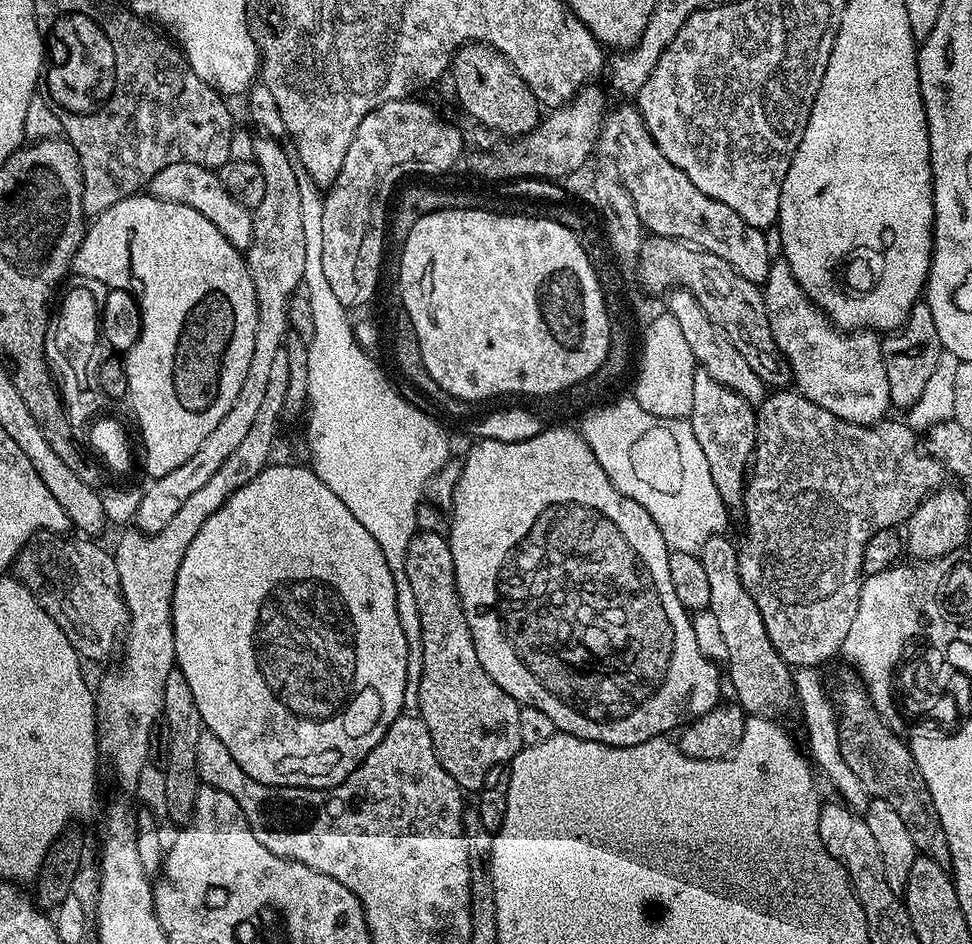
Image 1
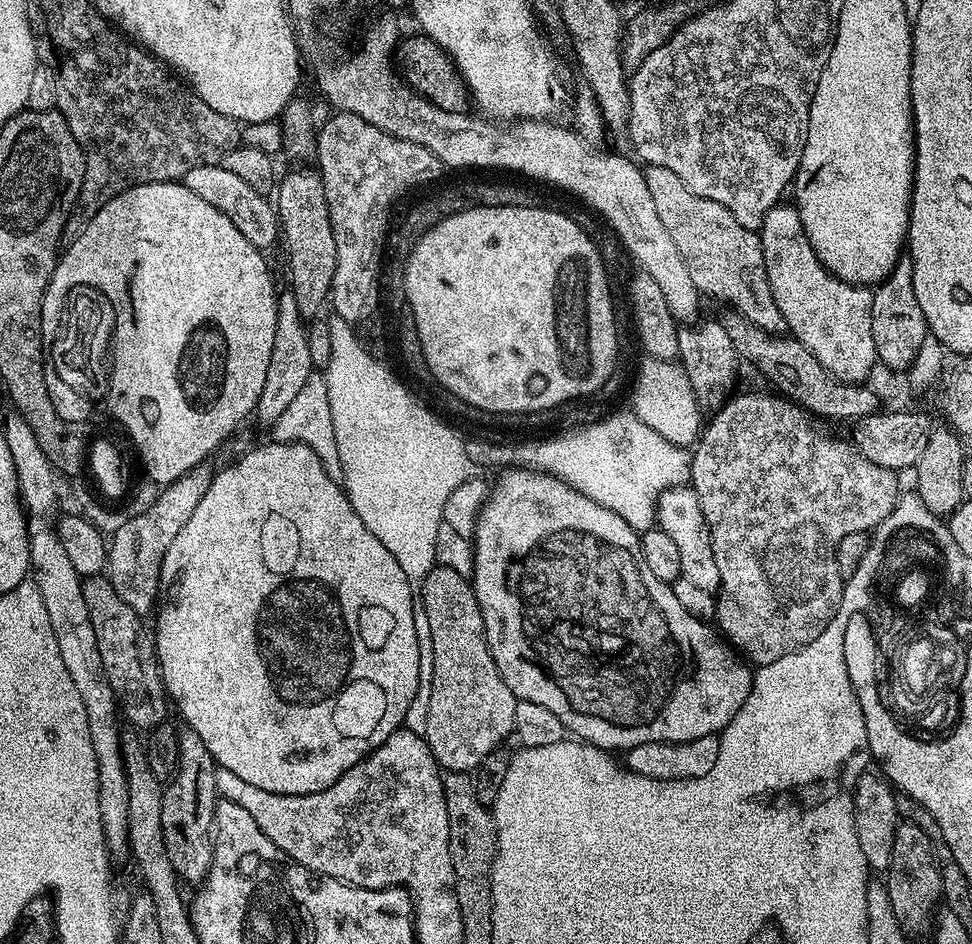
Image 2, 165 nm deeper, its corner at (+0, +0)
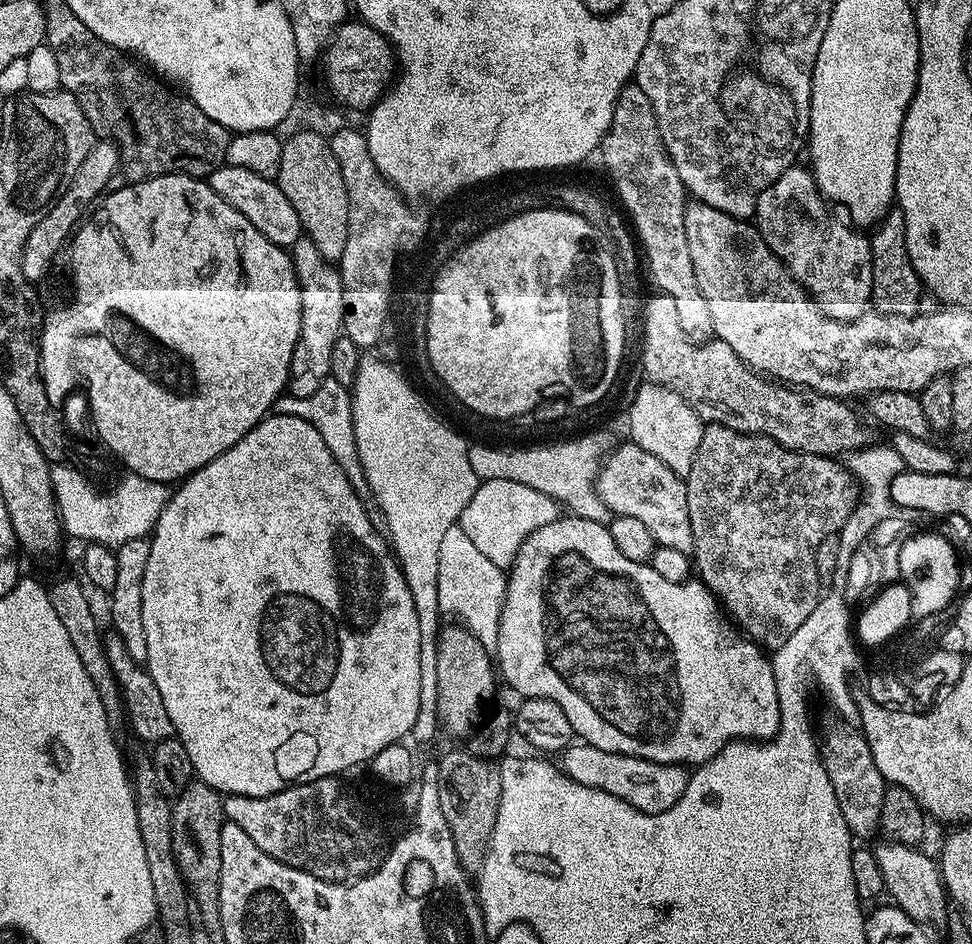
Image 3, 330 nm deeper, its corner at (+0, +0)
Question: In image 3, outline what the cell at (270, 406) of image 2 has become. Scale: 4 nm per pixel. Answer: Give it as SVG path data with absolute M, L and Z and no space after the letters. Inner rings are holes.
M301 238L295 240L292 243L290 249L290 255L292 258L292 265L296 271L296 277L298 278L298 286L300 287L300 294L302 296L302 326L300 327L300 342L296 349L296 354L294 357L294 375L289 379L287 391L291 395L297 396L298 398L306 398L310 394L314 394L318 390L318 386L322 386L324 380L329 379L330 372L330 354L333 353L334 342L339 340L340 336L344 330L344 287L340 281L340 269L335 263L328 263L327 260L324 260L322 254L318 252L318 248L314 246L314 242L307 238Z

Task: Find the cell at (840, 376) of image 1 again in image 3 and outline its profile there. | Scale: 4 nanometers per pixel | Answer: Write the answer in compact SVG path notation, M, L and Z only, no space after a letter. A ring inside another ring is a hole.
M793 166L788 168L774 183L770 186L766 186L766 190L762 190L762 194L756 200L754 227L760 232L760 236L766 242L766 246L770 246L770 250L773 254L783 262L788 273L808 291L809 296L815 300L817 306L819 306L827 316L835 320L856 320L859 316L869 311L872 303L872 241L863 231L849 226L843 219L840 221L832 217L831 210L833 211L833 209L830 207L829 201L825 200L824 197L821 196L820 191L816 189L816 179L812 176L811 171L809 171L807 167L800 167L801 166Z

